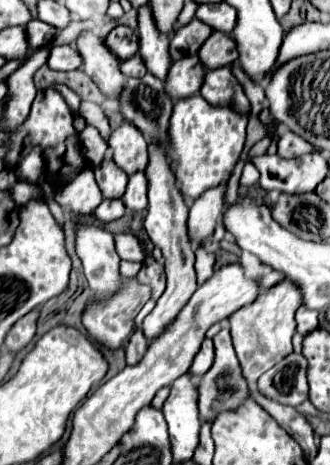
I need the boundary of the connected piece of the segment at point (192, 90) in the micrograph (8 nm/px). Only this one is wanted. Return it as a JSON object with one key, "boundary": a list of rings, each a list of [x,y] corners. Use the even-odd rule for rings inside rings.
{"boundary":[[[198,55],[184,57],[174,61],[166,77],[166,93],[170,97],[190,97],[196,95],[204,81],[204,65],[200,63]]]}

